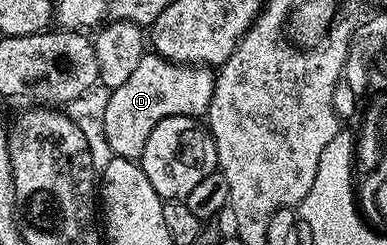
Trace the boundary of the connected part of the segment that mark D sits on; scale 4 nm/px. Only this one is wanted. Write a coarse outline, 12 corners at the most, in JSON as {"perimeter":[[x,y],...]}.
{"perimeter":[[146,53],[104,99],[104,138],[139,160],[154,125],[200,117],[208,65]]}

